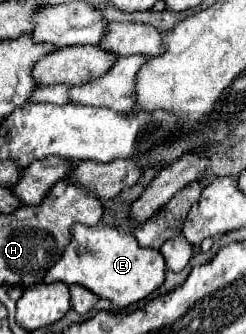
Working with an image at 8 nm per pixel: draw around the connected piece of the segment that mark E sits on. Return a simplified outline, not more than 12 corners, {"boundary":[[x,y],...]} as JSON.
{"boundary":[[115,226],[71,228],[45,282],[117,308],[165,280],[165,258]]}

